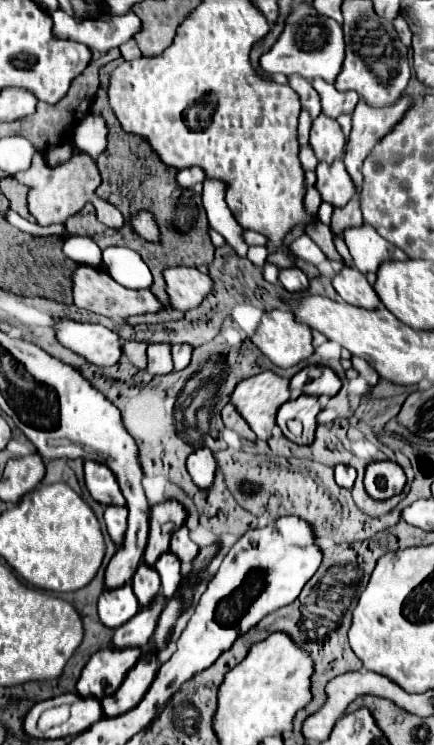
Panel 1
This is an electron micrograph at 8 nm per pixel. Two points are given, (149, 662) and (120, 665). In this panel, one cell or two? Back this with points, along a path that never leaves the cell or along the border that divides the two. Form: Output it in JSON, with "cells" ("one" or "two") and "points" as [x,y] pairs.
{"cells":"two","points":[[101,699],[115,694],[123,683],[127,672],[135,666],[144,651]]}

